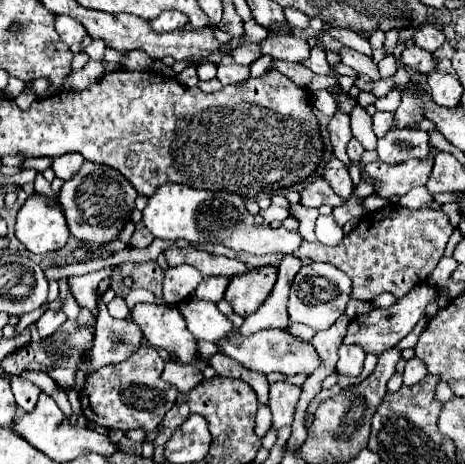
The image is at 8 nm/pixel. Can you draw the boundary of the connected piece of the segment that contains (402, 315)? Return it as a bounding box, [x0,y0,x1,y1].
[343,284,437,354]

